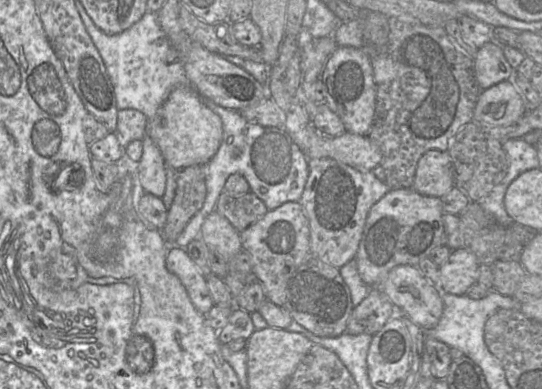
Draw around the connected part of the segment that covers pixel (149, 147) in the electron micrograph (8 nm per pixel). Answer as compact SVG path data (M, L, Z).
M150 137L142 142L143 153L138 162L138 177L145 193L162 197L166 190L167 170L165 159Z

